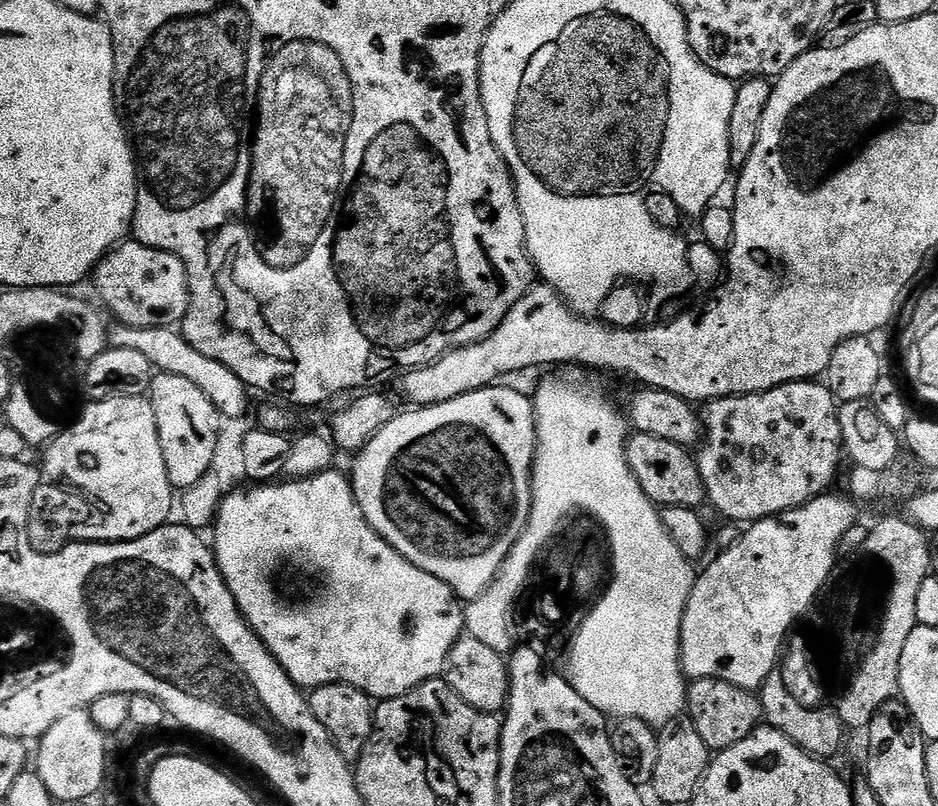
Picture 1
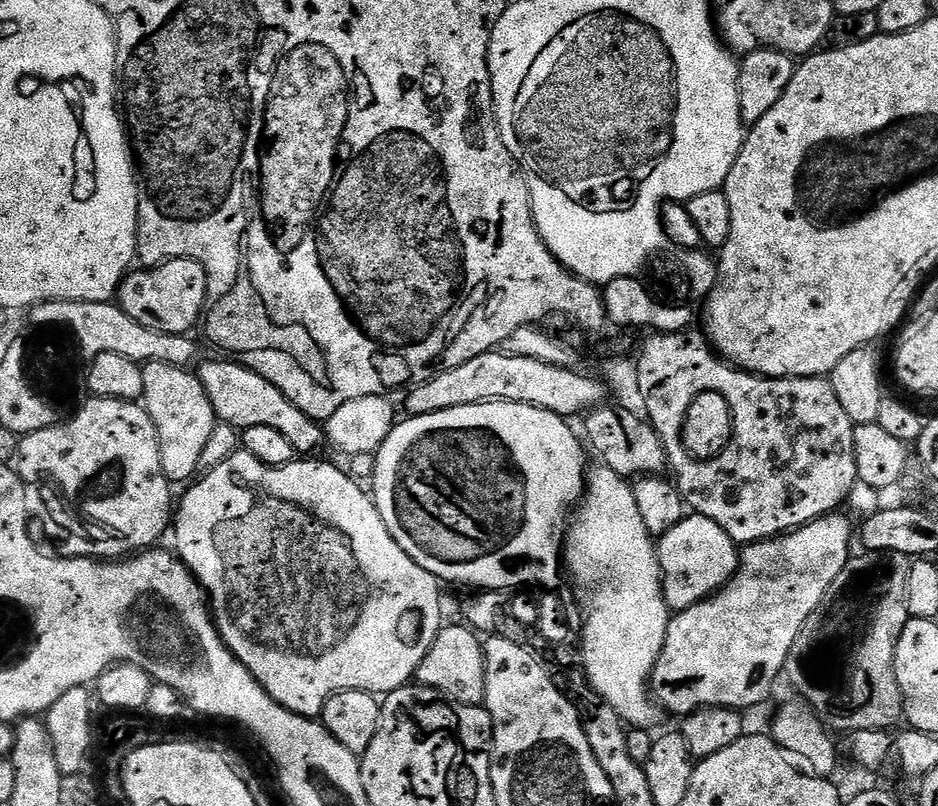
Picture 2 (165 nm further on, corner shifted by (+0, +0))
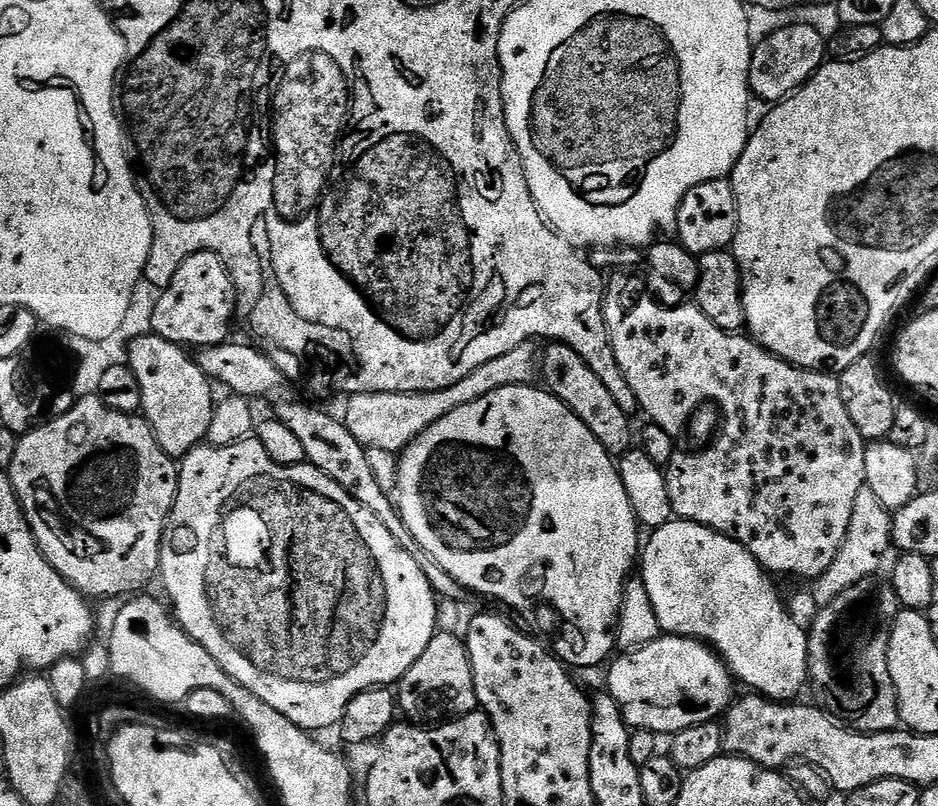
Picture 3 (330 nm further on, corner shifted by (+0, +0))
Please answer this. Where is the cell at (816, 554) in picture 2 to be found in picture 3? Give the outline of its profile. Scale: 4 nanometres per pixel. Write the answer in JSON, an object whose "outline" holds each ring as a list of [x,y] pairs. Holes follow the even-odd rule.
{"outline":[[[661,634],[648,644],[620,655],[607,665],[609,668],[606,691],[614,698],[614,702],[618,702],[620,717],[625,720],[629,729],[641,728],[657,734],[681,732],[690,726],[698,726],[723,717],[734,703],[734,695],[732,696],[734,677],[729,672],[728,665],[702,640]]]}

